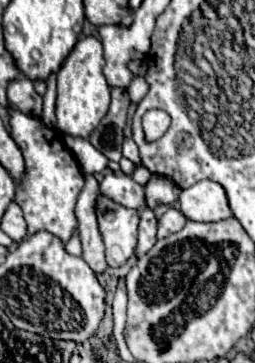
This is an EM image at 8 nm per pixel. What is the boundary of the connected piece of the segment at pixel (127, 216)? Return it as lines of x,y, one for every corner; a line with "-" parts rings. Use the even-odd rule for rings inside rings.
98,197
98,225
106,245
106,263
110,267
122,267
136,249
138,239
138,211
118,207
106,197

